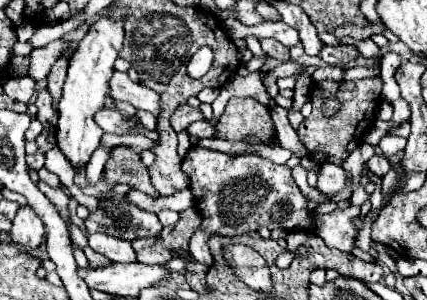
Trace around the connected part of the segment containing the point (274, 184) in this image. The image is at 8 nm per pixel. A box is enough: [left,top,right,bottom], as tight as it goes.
[181,147,361,267]

